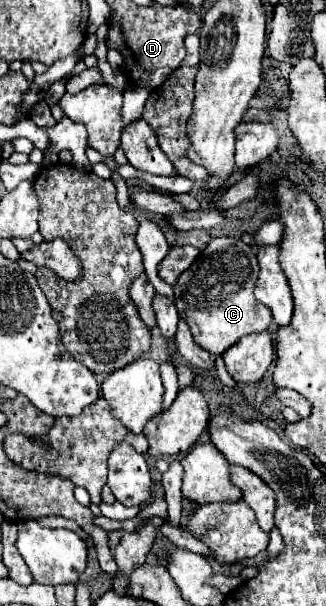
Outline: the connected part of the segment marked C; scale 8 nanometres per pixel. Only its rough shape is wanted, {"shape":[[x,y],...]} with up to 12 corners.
{"shape":[[212,239],[174,283],[194,341],[222,355],[266,331],[256,249]]}

